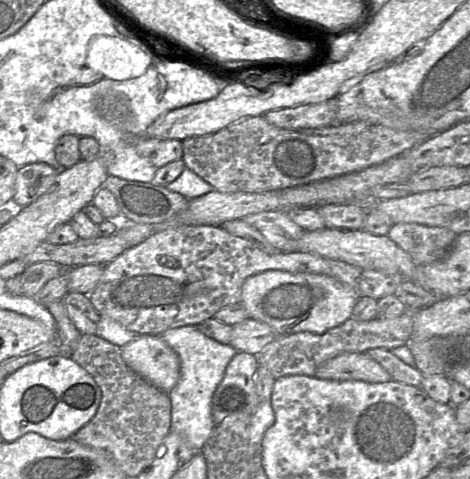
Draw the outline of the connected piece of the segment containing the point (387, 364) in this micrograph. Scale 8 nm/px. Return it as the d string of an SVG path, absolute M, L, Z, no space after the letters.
M374 348L365 352L376 363L381 365L391 376L391 381L407 384L414 387L420 387L423 379L415 366L409 366L397 358L391 351Z

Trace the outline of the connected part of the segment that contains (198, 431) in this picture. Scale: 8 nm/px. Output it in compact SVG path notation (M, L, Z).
M193 325L168 329L159 337L175 351L180 361L178 383L168 393L171 400L171 431L181 435L193 450L201 453L216 427L212 417L213 394L237 350L207 337Z

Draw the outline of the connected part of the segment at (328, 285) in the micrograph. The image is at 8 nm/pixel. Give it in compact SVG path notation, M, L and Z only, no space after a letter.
M267 270L245 280L240 304L249 319L266 323L277 336L288 336L299 332L327 332L352 316L358 299L350 286L327 275Z

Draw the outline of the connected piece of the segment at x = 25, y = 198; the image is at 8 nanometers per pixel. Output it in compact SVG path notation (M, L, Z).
M37 162L19 167L12 200L14 208L25 208L46 193L55 181L57 171L48 164Z

